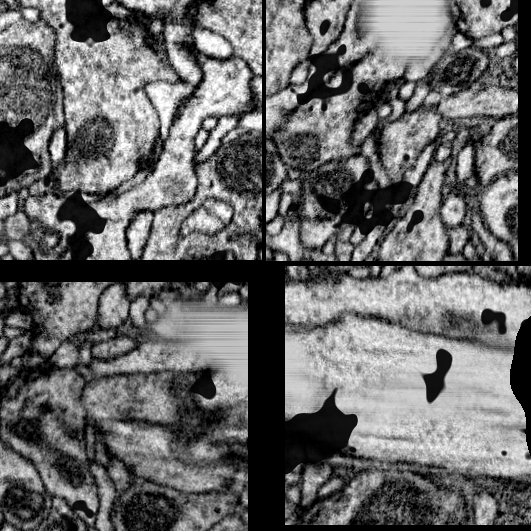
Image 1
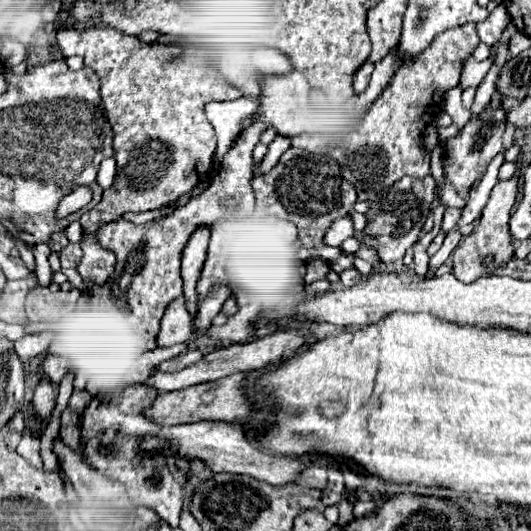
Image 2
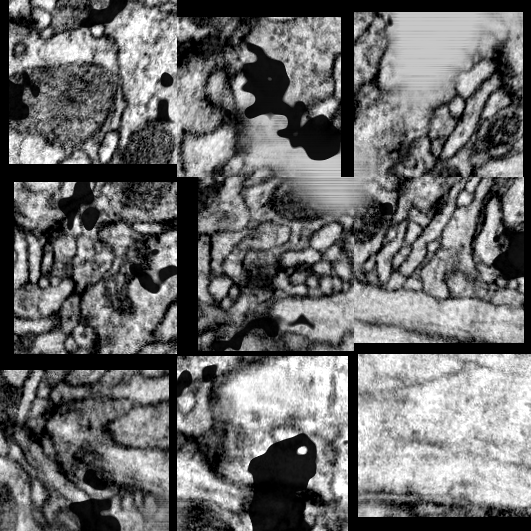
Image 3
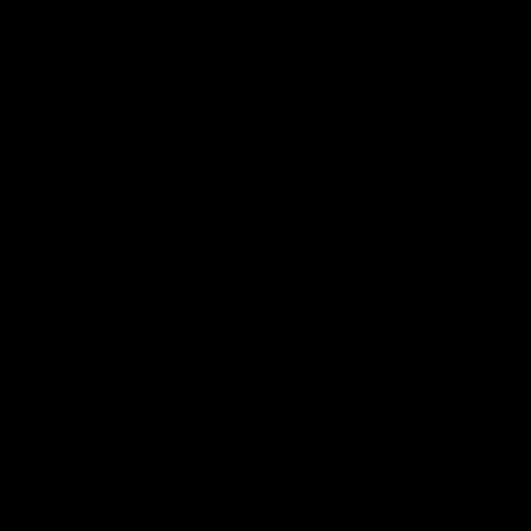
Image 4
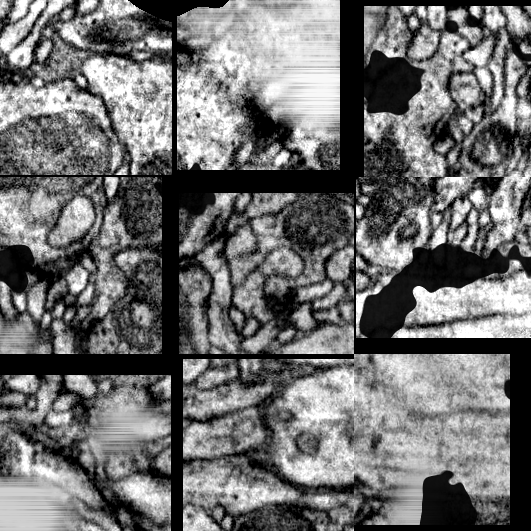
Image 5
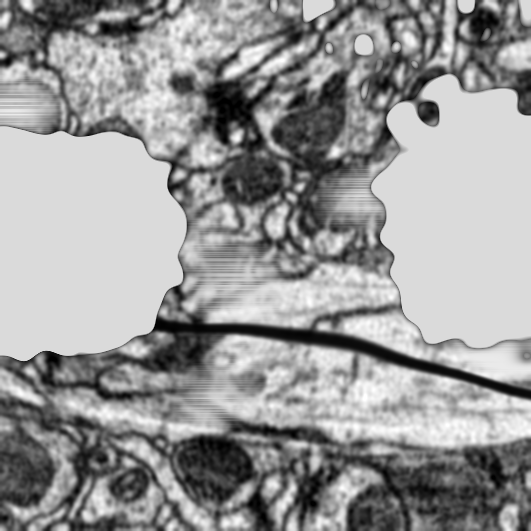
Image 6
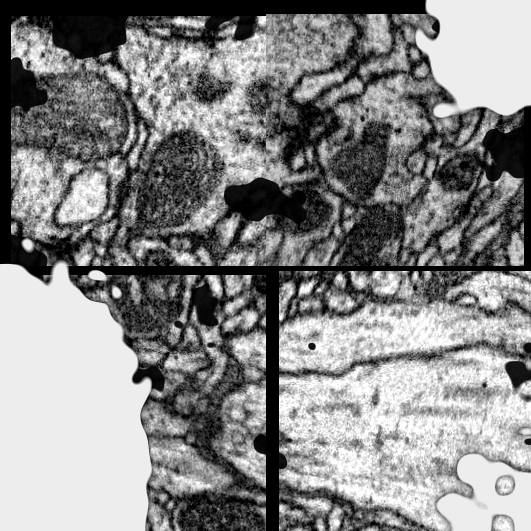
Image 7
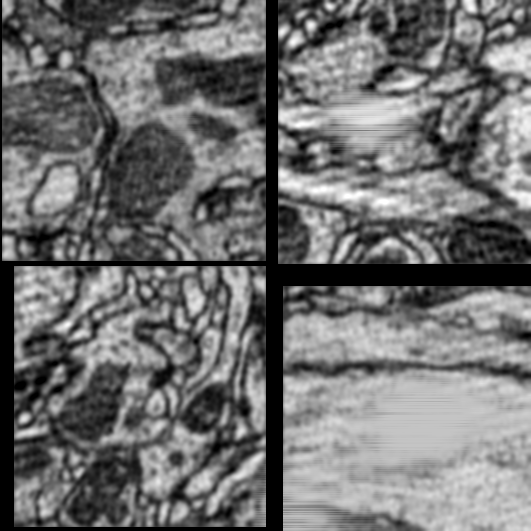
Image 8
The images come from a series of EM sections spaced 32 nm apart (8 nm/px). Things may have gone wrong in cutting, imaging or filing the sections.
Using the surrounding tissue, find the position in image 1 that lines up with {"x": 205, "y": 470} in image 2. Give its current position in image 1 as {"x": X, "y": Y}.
{"x": 124, "y": 477}

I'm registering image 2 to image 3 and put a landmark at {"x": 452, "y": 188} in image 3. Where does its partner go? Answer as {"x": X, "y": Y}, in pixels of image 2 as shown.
{"x": 490, "y": 162}

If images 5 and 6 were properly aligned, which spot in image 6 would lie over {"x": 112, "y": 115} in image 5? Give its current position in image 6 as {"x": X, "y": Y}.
{"x": 66, "y": 85}

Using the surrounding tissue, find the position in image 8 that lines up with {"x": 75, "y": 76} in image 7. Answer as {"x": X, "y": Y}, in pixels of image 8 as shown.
{"x": 40, "y": 82}

